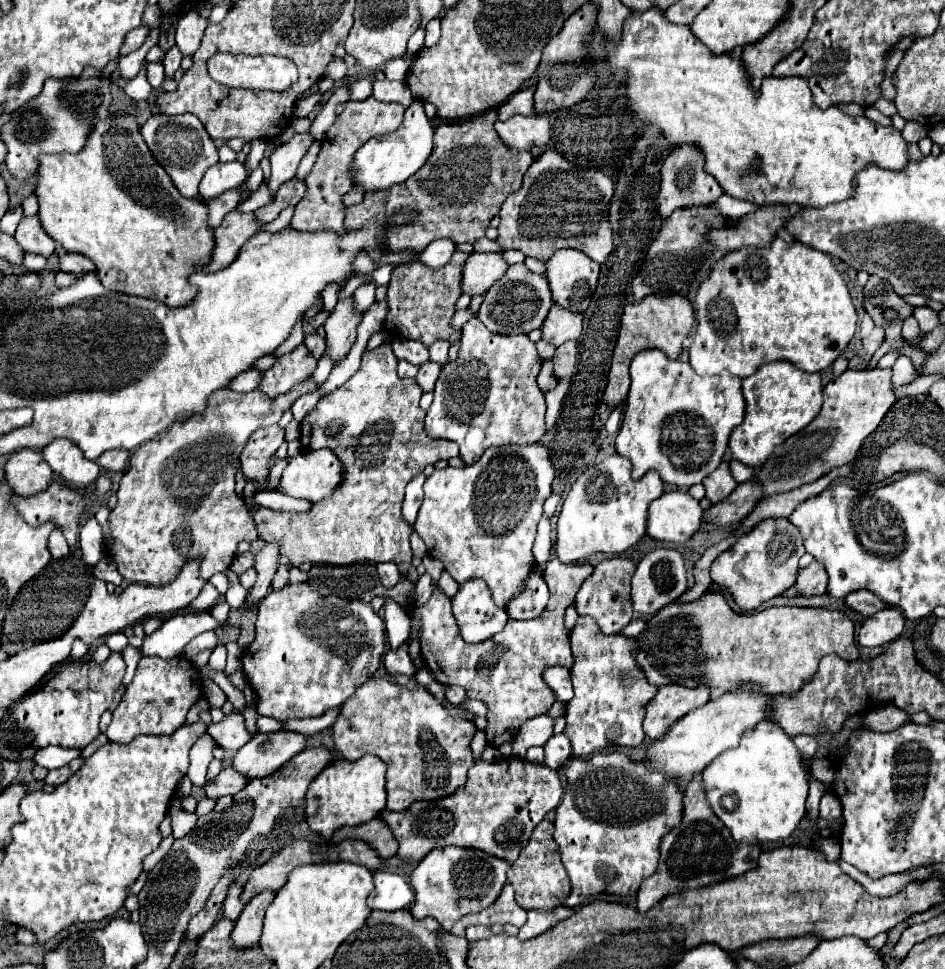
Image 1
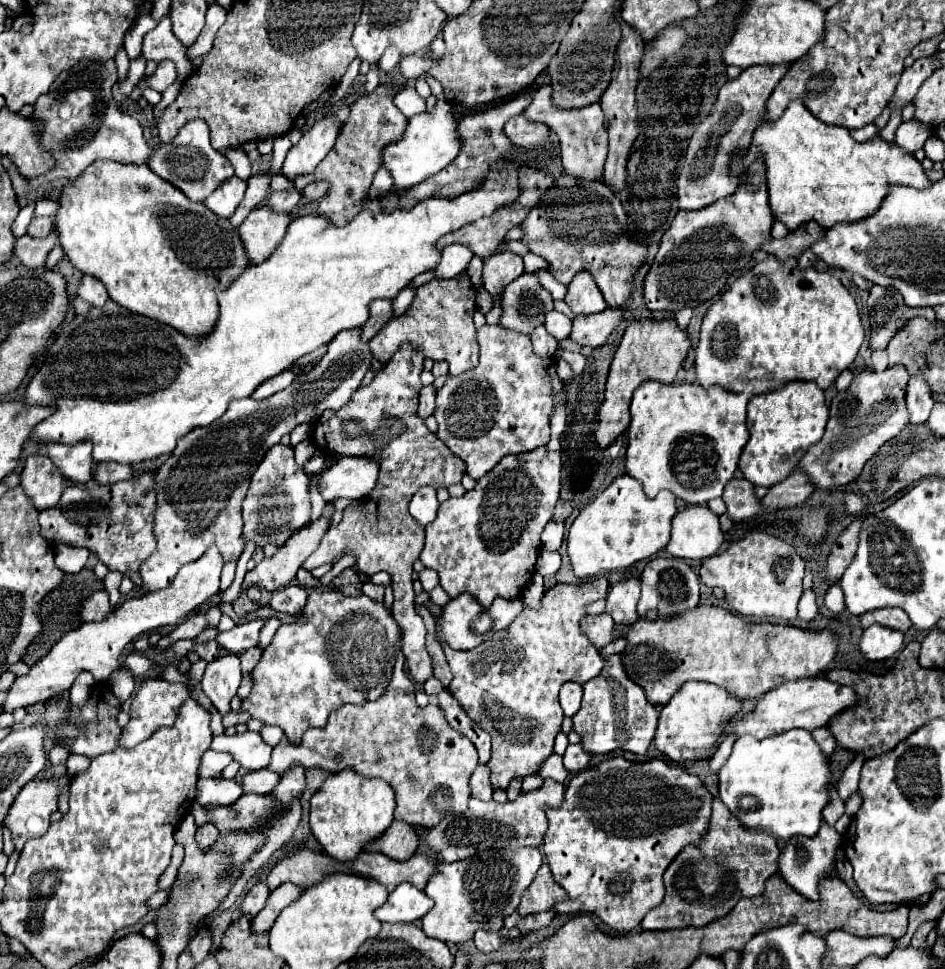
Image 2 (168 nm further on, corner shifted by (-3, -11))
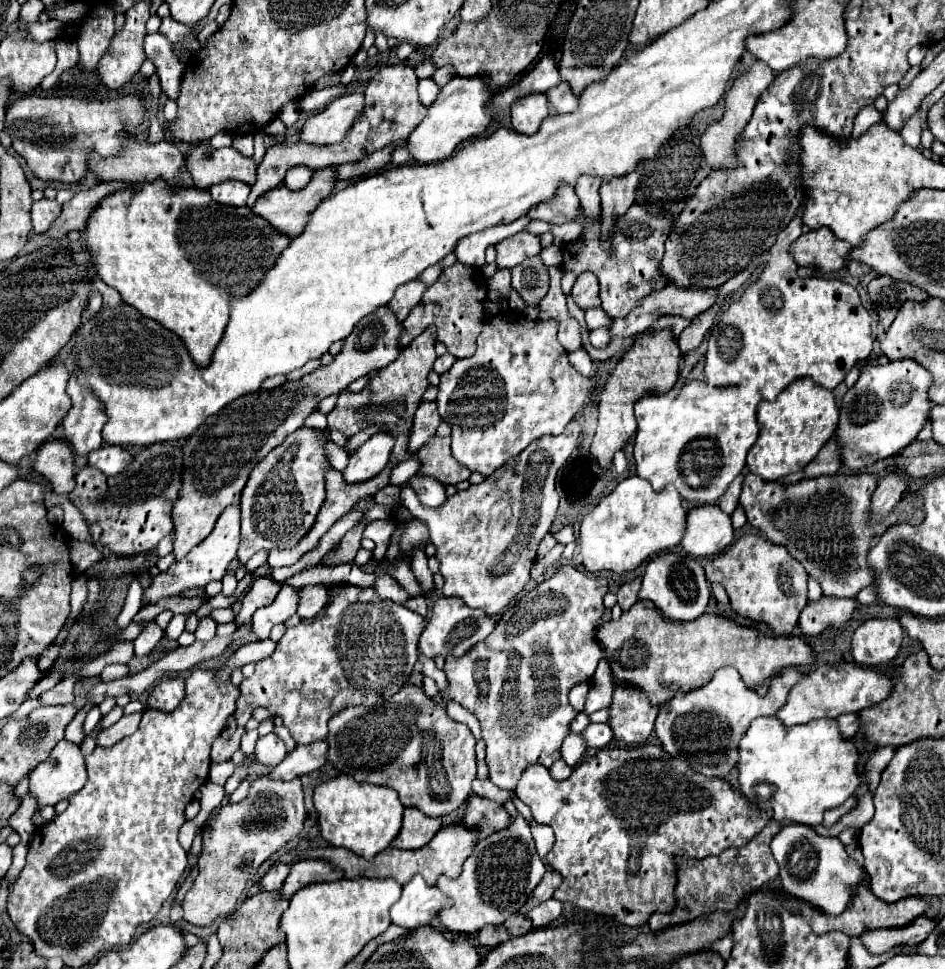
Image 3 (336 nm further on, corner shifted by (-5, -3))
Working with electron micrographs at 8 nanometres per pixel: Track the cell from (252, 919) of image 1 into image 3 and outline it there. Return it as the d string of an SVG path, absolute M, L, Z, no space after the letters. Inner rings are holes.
M304 859L292 865L292 871L282 885L282 895L290 899L298 889L312 885L312 883L322 883L322 881L338 881L342 879L342 871L334 871L330 863L322 863L322 859Z

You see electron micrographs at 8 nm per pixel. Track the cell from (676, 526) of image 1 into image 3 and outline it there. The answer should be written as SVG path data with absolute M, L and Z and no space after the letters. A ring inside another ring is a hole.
M702 505L688 513L682 547L694 557L712 557L722 553L734 541L730 515L718 505Z

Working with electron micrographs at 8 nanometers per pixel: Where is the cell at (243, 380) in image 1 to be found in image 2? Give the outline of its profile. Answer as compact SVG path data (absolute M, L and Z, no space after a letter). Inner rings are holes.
M282 371L280 375L276 375L276 377L272 377L270 381L266 381L264 385L260 385L254 393L252 393L252 399L254 401L262 401L262 399L268 399L268 397L272 397L274 393L278 393L278 391L282 391L282 389L286 389L298 375L302 375L302 371L296 372L292 371Z

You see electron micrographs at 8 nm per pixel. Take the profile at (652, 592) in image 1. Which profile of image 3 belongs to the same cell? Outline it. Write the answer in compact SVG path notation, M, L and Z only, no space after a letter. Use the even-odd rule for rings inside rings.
M664 553L646 565L638 597L652 601L658 607L658 611L662 611L662 615L670 621L694 621L706 611L710 593L712 591L710 583L704 577L704 569L694 557L680 553Z

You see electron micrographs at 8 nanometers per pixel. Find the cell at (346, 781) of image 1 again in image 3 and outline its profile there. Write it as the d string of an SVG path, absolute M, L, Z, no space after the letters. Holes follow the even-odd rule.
M340 775L320 783L314 789L314 807L322 837L330 845L350 849L368 861L378 855L378 851L386 849L402 827L404 805L400 803L398 793L394 793L390 787L358 783L350 775Z

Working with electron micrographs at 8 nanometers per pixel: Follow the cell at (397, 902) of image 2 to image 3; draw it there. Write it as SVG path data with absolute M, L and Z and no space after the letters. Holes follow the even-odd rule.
M416 875L404 885L402 897L390 907L390 919L394 925L414 931L418 927L430 925L444 907L450 907L450 899L442 895L438 887L428 887L426 881Z

